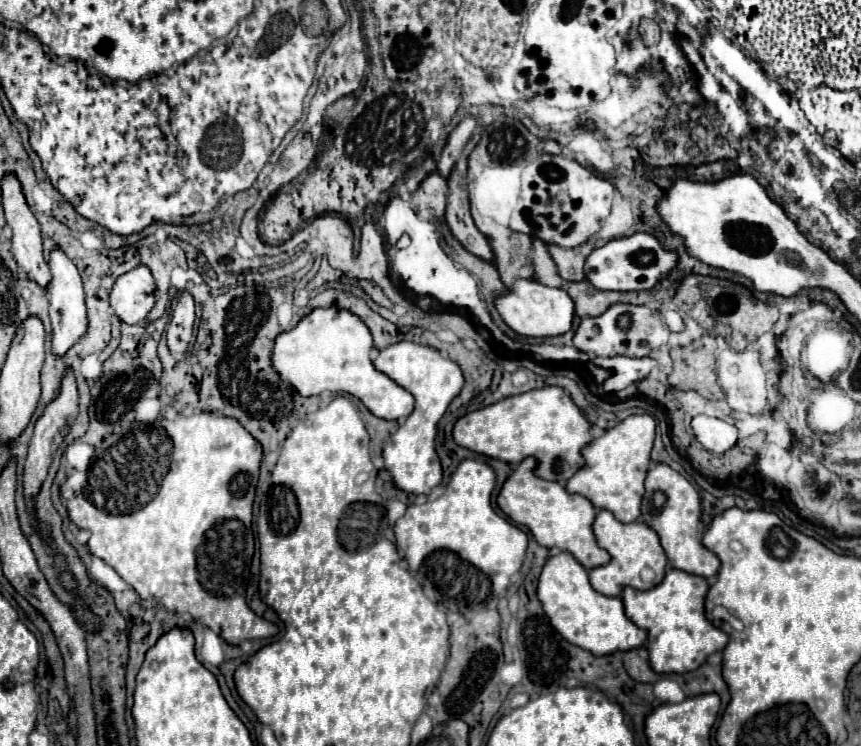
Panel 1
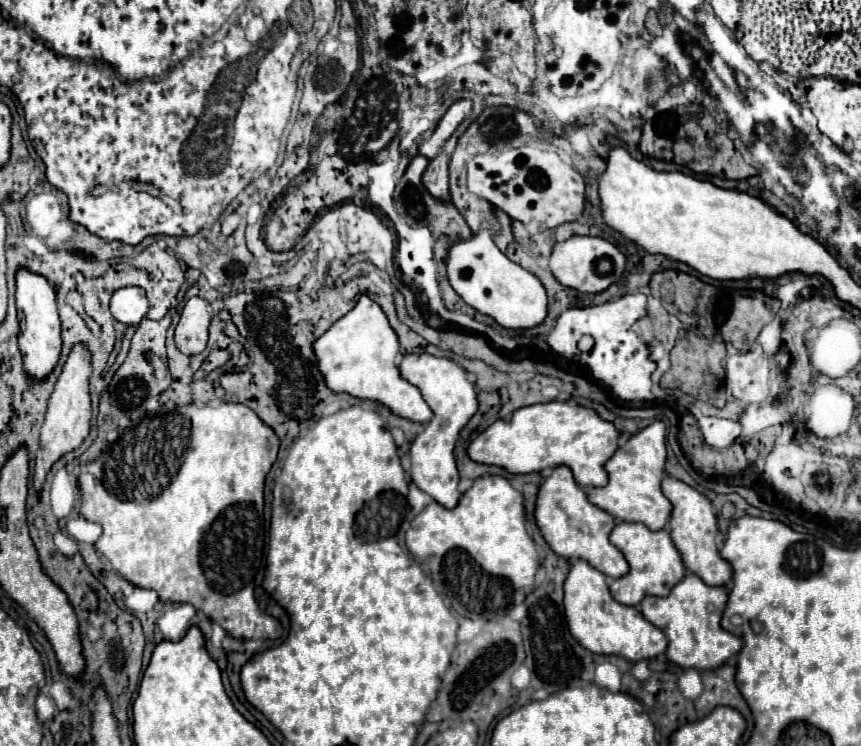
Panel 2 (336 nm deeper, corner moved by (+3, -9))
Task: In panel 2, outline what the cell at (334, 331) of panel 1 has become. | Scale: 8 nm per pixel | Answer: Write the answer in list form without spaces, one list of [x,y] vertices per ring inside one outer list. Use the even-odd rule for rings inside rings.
[[[362,295],[356,307],[340,321],[336,321],[314,343],[314,353],[318,357],[318,365],[326,379],[326,385],[334,393],[348,393],[358,399],[380,401],[392,413],[418,423],[428,423],[434,417],[420,389],[400,375],[400,369],[396,365],[396,355],[400,353],[398,337],[390,327],[382,307],[368,295]]]

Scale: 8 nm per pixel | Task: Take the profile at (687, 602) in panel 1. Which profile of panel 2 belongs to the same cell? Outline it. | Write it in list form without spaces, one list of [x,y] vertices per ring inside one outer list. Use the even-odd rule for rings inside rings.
[[[688,573],[680,583],[676,583],[668,597],[648,595],[640,603],[642,615],[662,629],[668,637],[666,657],[680,667],[694,669],[716,669],[736,655],[744,641],[720,627],[722,611],[728,603],[728,593],[724,587],[710,587],[698,575]]]

